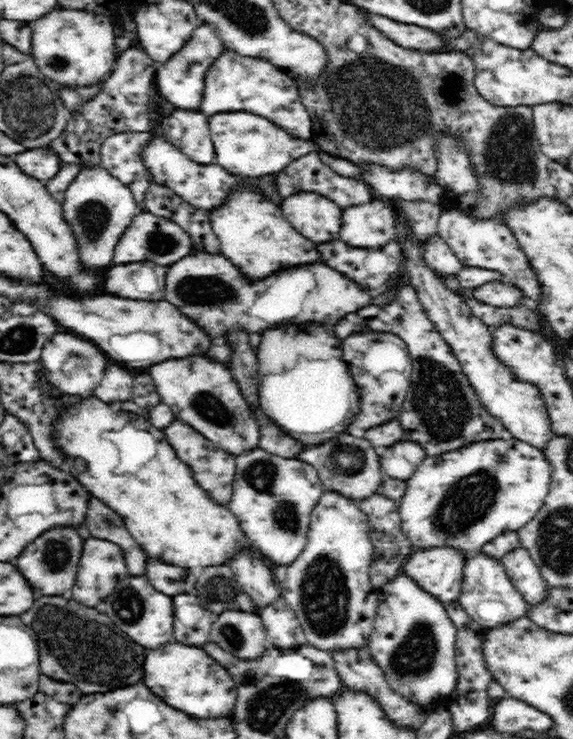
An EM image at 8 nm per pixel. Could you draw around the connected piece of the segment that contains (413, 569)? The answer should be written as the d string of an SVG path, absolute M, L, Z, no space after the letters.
M432 547L415 550L401 572L412 576L424 591L447 603L458 601L462 592L463 568L467 558L456 547Z

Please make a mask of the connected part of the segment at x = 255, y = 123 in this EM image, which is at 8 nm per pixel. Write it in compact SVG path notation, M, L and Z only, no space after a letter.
M219 112L210 115L208 122L216 151L215 163L234 175L261 177L270 173L276 174L286 168L292 160L302 158L310 152L320 151L319 146L311 138L292 136L286 129L277 127L271 120L256 113Z

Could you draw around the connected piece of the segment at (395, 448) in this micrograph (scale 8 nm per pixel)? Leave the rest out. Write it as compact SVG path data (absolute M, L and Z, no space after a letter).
M406 439L387 447L378 446L376 452L380 455L380 466L385 478L400 481L408 481L416 466L422 464L427 457L422 445Z

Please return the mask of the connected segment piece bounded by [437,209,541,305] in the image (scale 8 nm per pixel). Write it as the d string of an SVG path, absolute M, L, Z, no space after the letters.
M448 209L442 211L440 220L438 220L437 234L446 240L446 244L460 259L463 266L499 273L507 282L522 289L524 296L534 305L539 302L541 290L536 275L528 263L528 257L517 244L516 237L512 236L512 231L504 223L495 220L479 220L461 210Z

